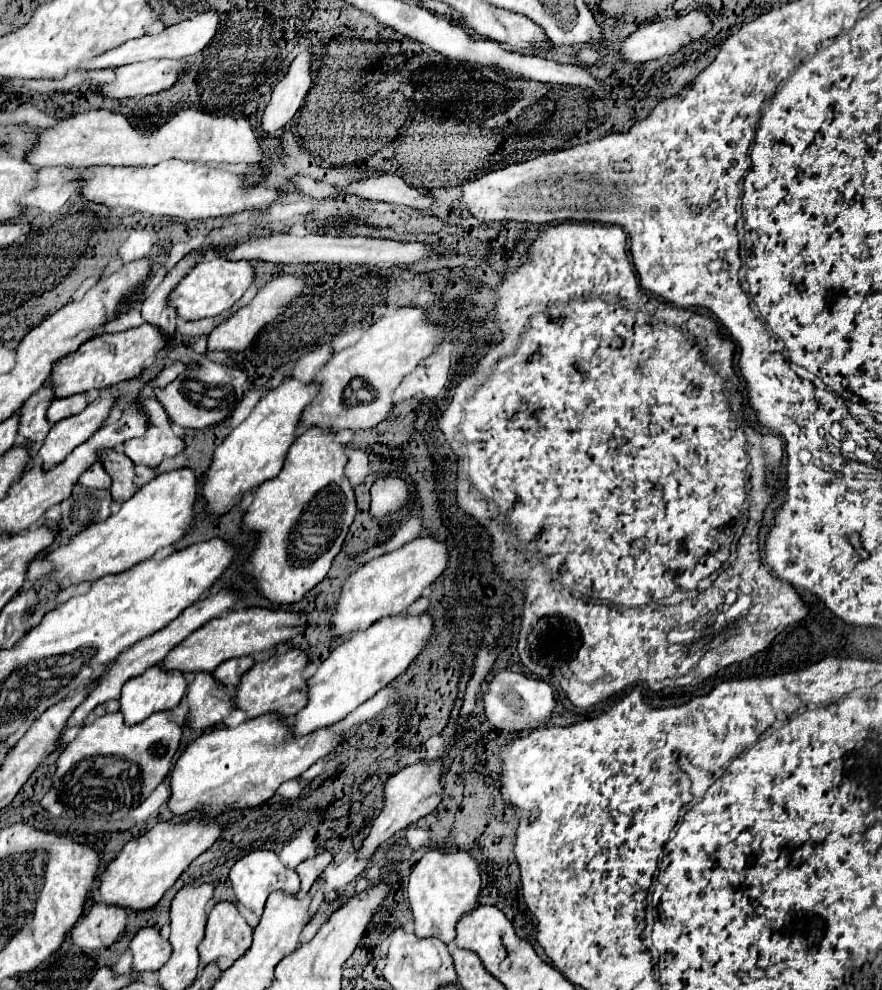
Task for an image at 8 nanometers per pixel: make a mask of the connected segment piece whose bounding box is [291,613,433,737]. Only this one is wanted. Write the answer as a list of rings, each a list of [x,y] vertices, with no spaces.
[[[427,613],[413,615],[413,617],[393,615],[393,617],[385,617],[377,621],[369,629],[359,631],[349,641],[341,643],[319,665],[315,675],[307,679],[307,703],[293,717],[291,735],[303,737],[303,735],[309,735],[311,731],[329,727],[333,723],[336,724],[331,726],[332,730],[346,732],[354,726],[359,726],[363,721],[369,721],[379,711],[387,709],[389,701],[395,699],[393,685],[389,683],[395,677],[399,677],[409,667],[409,663],[423,651],[431,633],[433,633],[433,619]]]

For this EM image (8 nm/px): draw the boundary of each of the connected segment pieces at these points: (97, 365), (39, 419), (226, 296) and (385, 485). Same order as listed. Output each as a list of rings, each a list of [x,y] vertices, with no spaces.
[[[141,325],[129,331],[101,335],[85,341],[75,353],[69,353],[63,359],[59,359],[53,365],[53,371],[47,383],[55,389],[55,399],[85,393],[89,389],[105,389],[121,381],[127,381],[131,377],[137,377],[145,361],[157,357],[163,351],[163,345],[167,345],[167,337],[163,337],[163,333],[153,325]]]
[[[43,385],[35,395],[31,395],[25,405],[17,411],[19,415],[19,435],[31,445],[43,443],[51,425],[45,419],[45,411],[51,405],[53,391],[49,385]]]
[[[213,255],[205,261],[199,261],[189,275],[179,281],[179,285],[169,293],[169,305],[177,311],[177,317],[185,321],[205,319],[205,317],[217,317],[223,311],[231,309],[243,293],[253,283],[253,265],[249,261],[229,261],[223,255]]]
[[[379,477],[371,487],[371,515],[385,517],[391,511],[399,511],[409,497],[411,493],[403,477]]]

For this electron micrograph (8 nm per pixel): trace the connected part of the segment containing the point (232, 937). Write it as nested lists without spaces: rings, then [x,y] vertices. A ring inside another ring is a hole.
[[[217,903],[205,927],[205,937],[199,943],[201,969],[215,963],[219,969],[231,967],[251,947],[253,929],[245,923],[233,903]]]

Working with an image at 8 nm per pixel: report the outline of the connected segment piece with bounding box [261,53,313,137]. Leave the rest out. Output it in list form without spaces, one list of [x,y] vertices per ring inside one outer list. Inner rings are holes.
[[[301,53],[285,79],[273,89],[273,95],[263,109],[261,115],[261,131],[267,133],[267,137],[275,137],[279,129],[283,129],[293,115],[299,111],[309,87],[311,87],[311,69],[309,69],[309,55]]]

